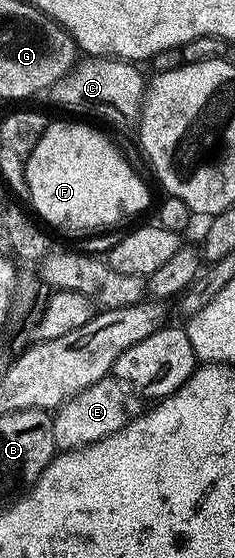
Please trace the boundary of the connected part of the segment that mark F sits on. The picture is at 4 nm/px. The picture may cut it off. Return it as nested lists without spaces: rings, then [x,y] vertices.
[[[82,120],[55,121],[47,126],[45,135],[33,147],[25,167],[27,180],[26,196],[31,197],[34,216],[44,226],[68,229],[71,233],[83,233],[86,229],[103,229],[115,225],[122,217],[135,217],[151,201],[151,193],[139,173],[127,162],[127,157],[102,133],[91,125],[82,125]]]

